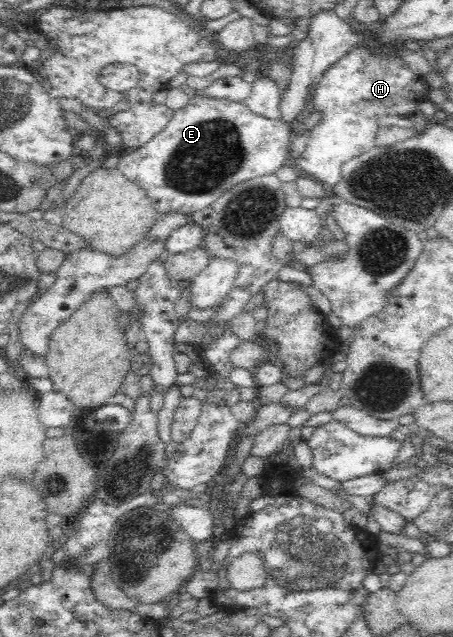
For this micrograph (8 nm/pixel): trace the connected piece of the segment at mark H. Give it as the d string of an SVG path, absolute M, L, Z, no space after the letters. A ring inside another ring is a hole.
M363 45L352 47L324 71L310 95L311 104L321 113L321 119L308 131L310 136L304 152L297 157L291 157L289 163L299 173L315 178L329 191L332 190L342 178L343 163L374 146L377 132L381 128L378 119L387 116L415 115L419 102L429 99L427 96L429 91L430 87L423 77L415 75L397 53L379 55L371 47Z

